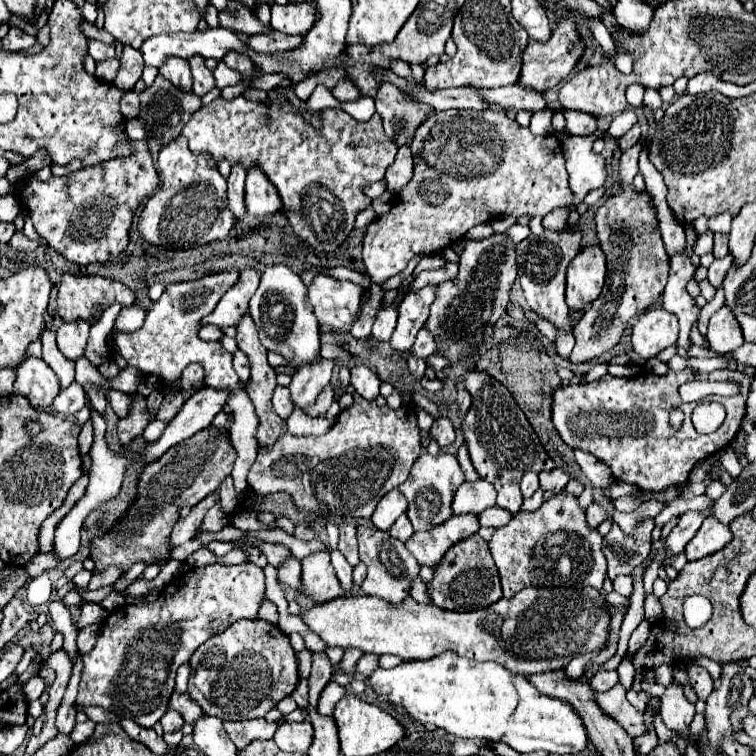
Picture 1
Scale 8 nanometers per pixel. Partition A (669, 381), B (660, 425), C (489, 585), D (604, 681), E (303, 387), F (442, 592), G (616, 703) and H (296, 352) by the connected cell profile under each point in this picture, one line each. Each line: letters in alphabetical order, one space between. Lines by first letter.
A B
C F
D
E
G
H

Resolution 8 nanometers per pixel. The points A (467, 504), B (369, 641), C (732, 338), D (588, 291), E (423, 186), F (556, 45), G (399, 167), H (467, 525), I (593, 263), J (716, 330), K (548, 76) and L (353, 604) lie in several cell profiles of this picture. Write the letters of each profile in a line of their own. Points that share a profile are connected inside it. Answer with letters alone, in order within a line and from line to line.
A
B L
C J
D I
E
F K
G
H

